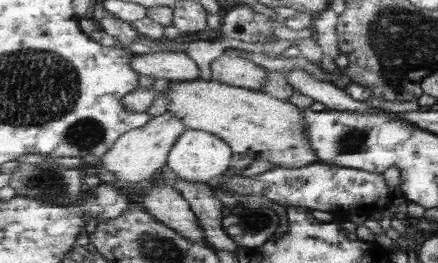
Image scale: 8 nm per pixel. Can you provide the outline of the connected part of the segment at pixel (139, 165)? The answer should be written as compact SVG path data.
M170 112L158 115L144 128L138 128L122 136L117 144L101 158L103 168L112 172L117 182L122 182L123 185L141 185L145 180L151 181L167 166L170 152L188 130L188 126Z

